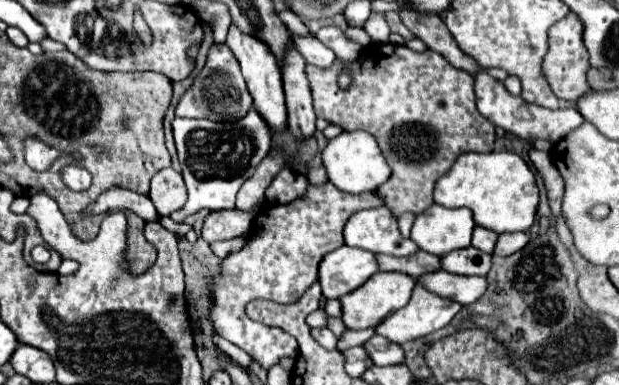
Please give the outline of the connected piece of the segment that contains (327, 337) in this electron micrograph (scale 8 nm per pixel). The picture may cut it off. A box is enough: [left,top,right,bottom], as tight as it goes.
[311,327,337,351]

